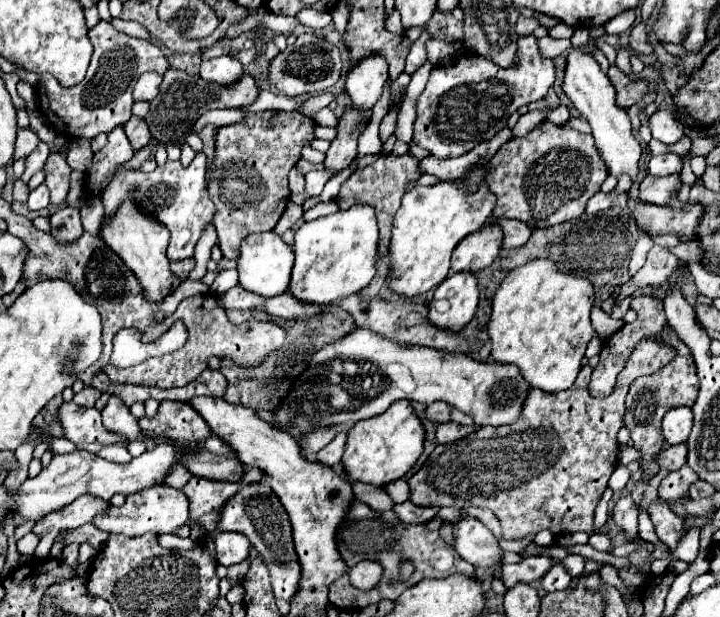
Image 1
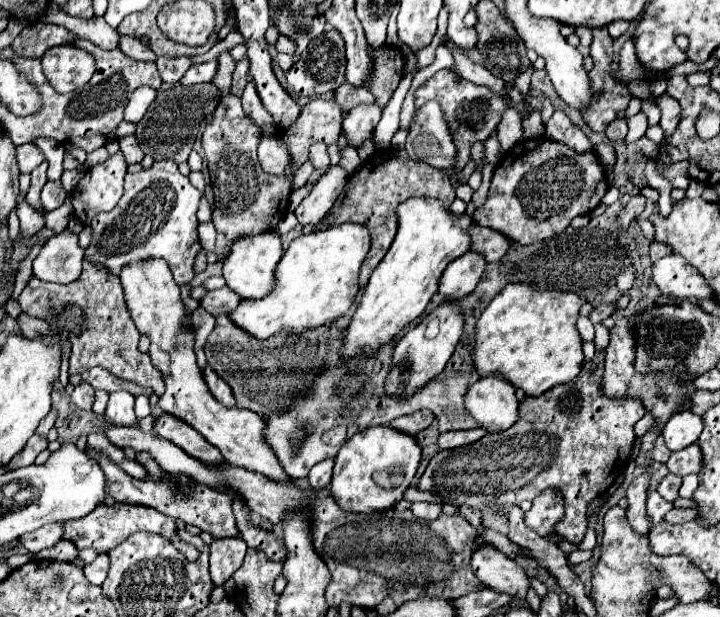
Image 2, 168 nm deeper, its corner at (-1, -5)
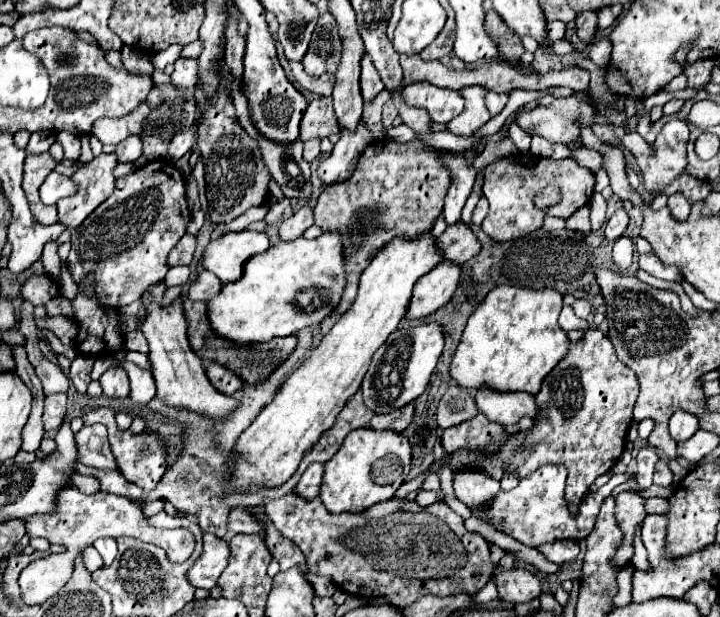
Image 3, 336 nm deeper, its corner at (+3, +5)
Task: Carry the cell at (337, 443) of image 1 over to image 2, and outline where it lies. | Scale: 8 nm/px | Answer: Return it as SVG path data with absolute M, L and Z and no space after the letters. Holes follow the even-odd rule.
M326 459L326 461L320 461L316 463L310 473L308 473L308 481L314 489L322 489L322 487L328 487L330 479L332 479L332 467L334 467L334 459Z

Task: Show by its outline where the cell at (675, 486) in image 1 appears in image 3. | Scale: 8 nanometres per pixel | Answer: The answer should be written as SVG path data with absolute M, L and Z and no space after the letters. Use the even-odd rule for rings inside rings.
M662 459L656 463L654 483L656 483L656 485L662 485L662 487L670 487L670 485L672 485L672 471L668 469L668 463L662 461Z

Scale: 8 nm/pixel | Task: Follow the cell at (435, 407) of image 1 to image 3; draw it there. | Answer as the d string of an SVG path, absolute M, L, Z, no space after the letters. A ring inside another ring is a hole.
M406 405L402 409L396 409L388 415L374 415L368 423L370 429L376 429L376 431L396 431L396 433L402 433L410 421L414 417L414 405Z

